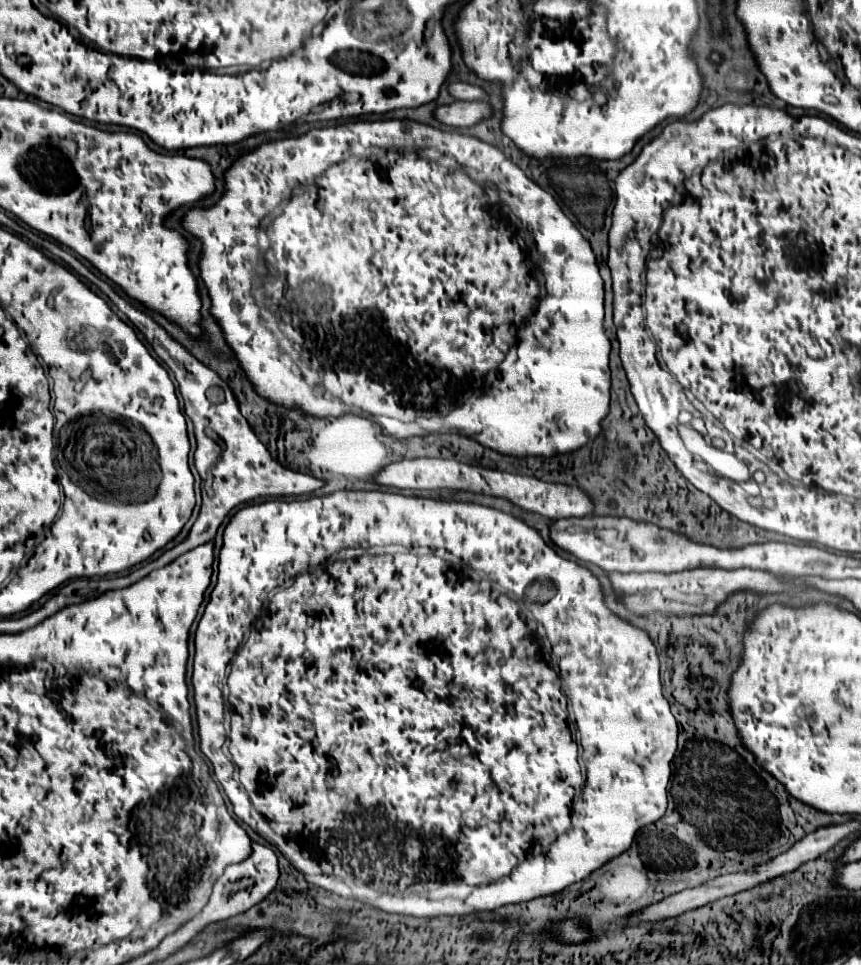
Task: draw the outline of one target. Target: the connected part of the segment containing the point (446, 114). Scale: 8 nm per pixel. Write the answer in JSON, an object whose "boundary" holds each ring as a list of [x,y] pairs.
{"boundary":[[[453,101],[449,105],[441,105],[433,111],[433,117],[447,127],[471,127],[481,119],[489,117],[491,109],[481,101]]]}

